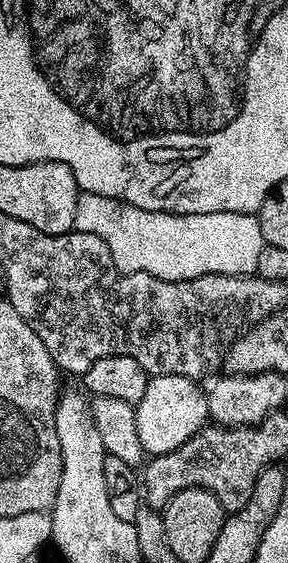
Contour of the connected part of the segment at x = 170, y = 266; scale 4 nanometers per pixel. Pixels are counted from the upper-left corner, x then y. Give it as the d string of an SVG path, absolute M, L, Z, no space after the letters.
M86 195L80 207L75 228L100 236L108 245L115 264L130 273L154 275L157 279L180 283L201 275L252 275L256 272L256 261L260 261L260 249L264 244L257 214L217 211L173 215L167 211L142 211L138 207L123 206L121 202L103 199L101 195Z

